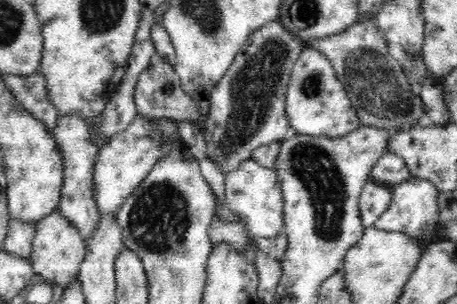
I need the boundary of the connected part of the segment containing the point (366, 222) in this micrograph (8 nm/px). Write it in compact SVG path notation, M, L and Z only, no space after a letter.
M372 179L366 182L359 199L360 217L365 229L374 226L379 216L391 206L391 198L391 190Z

